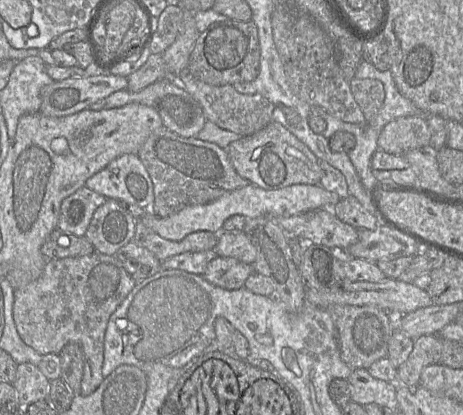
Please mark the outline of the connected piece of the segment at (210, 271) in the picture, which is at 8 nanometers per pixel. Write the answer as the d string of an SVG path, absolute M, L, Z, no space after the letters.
M216 257L208 263L202 276L216 286L235 290L244 287L245 281L253 273L252 264L234 258Z

